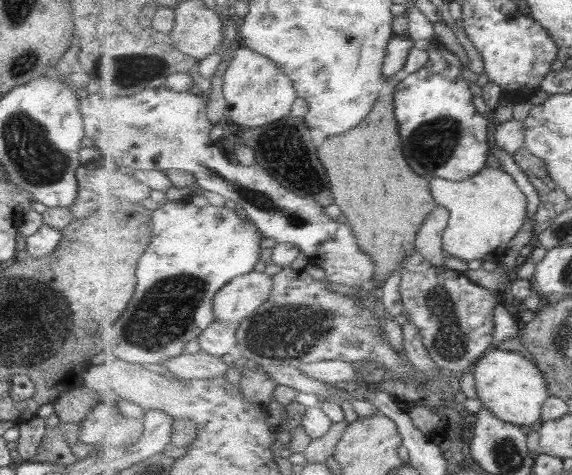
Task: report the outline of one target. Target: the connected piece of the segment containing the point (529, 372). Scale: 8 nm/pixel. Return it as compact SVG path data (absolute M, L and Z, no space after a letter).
M494 347L476 363L474 370L478 398L493 415L517 426L538 426L542 421L542 407L551 394L547 379L533 360Z

